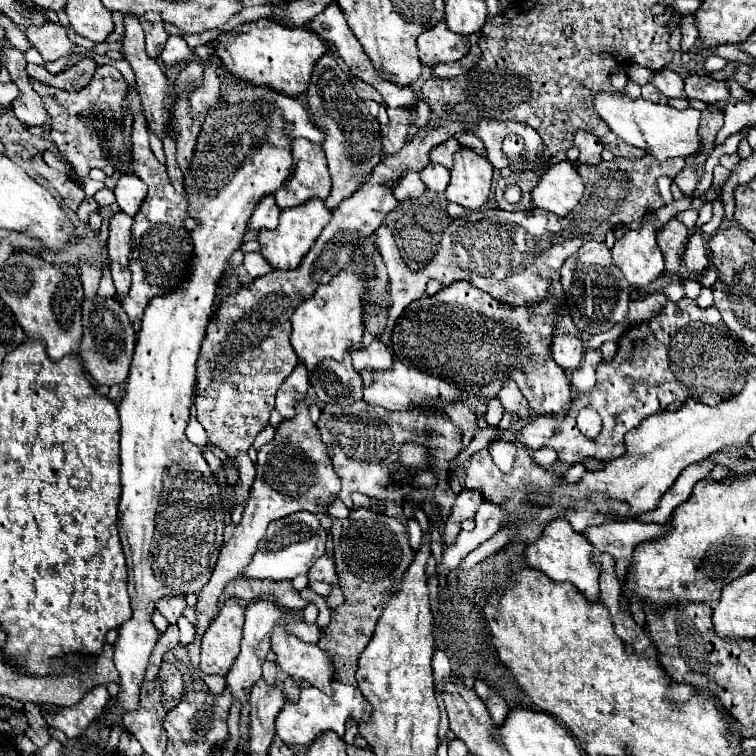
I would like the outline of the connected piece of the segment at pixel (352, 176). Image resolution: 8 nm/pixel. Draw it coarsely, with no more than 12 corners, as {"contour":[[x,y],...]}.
{"contour":[[331,53],[307,101],[323,141],[335,209],[381,161],[379,123]]}

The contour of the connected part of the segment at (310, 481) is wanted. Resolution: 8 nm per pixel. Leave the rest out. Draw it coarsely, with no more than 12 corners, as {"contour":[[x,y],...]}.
{"contour":[[305,401],[257,455],[243,519],[195,605],[195,637],[267,525],[339,493]]}

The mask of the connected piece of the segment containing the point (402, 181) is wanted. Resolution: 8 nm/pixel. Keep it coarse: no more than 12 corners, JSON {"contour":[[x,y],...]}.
{"contour":[[405,171],[391,193],[397,201],[425,191],[415,171]]}

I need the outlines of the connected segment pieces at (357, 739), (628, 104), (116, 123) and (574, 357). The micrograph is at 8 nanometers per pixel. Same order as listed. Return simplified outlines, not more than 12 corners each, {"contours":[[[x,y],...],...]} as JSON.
{"contours":[[[353,719],[347,723],[343,737],[347,743],[367,745],[359,735],[359,727]],[[593,93],[593,109],[655,159],[699,151],[697,109]],[[99,65],[83,91],[31,79],[51,139],[85,177],[115,173],[107,131],[123,127],[127,85]],[[555,335],[551,353],[565,371],[579,367],[583,339]]]}

